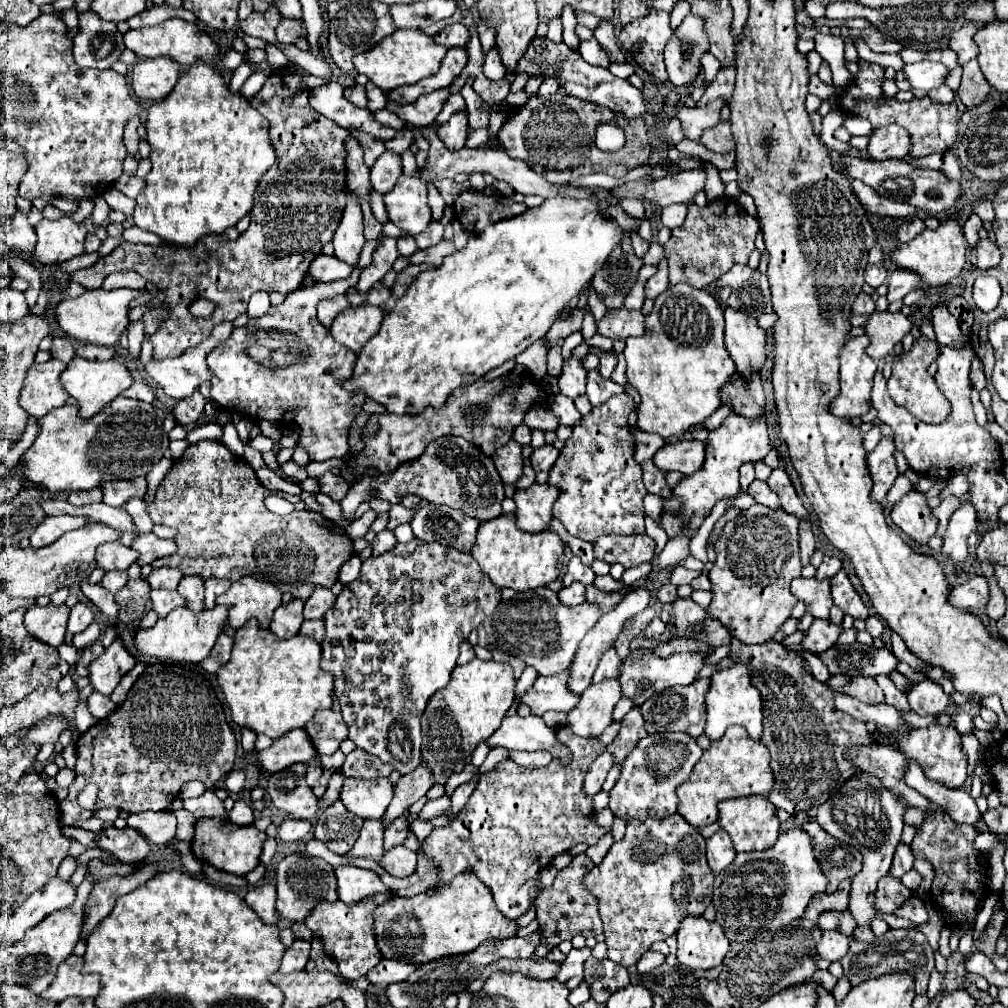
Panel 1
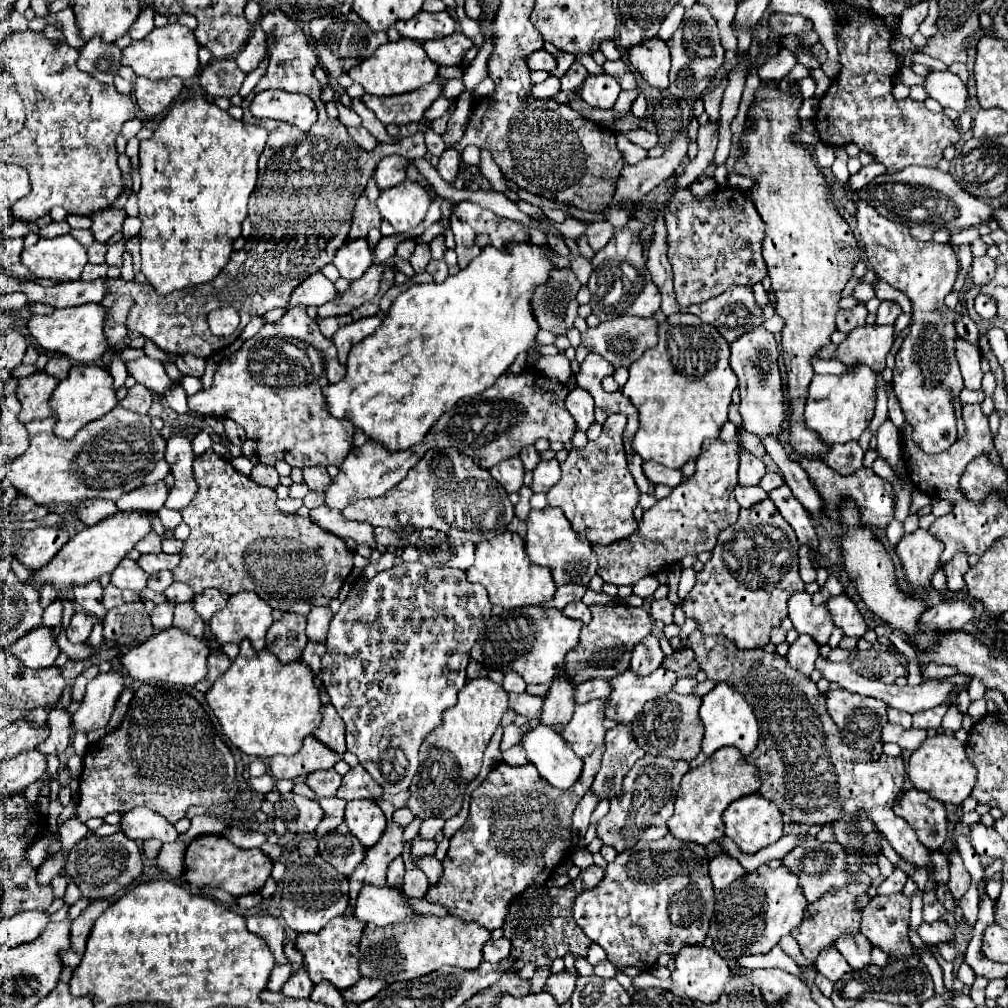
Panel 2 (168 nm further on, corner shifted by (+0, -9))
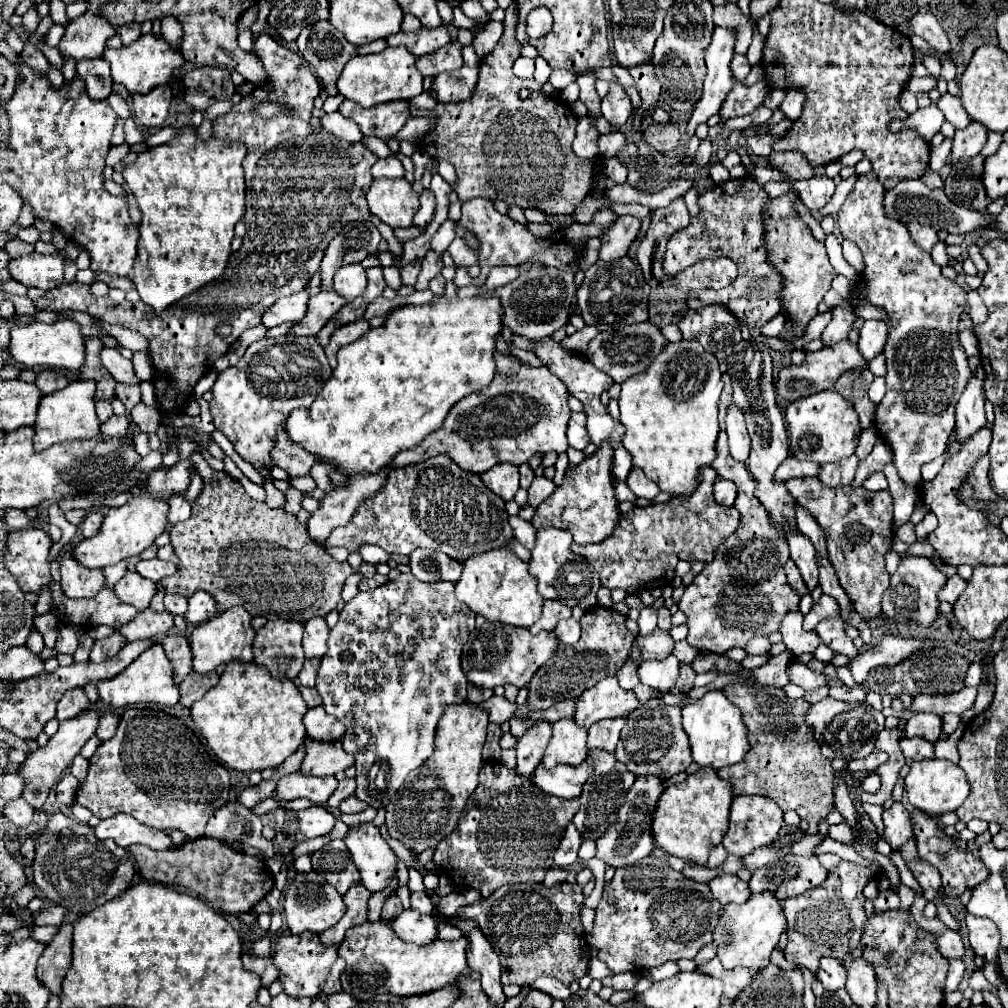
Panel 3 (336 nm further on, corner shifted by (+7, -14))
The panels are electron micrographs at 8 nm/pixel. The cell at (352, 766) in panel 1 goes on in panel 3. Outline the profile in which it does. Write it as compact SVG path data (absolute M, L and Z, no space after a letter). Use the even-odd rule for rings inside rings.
M345 778L345 780L341 780L341 782L339 782L337 790L335 790L335 792L333 792L333 796L327 800L327 804L335 808L335 806L339 806L339 802L341 802L341 800L345 800L345 798L353 796L353 792L355 792L355 780L353 780L353 778Z

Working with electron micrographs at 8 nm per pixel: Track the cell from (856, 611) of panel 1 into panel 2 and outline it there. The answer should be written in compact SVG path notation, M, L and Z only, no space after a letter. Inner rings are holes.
M842 593L842 595L836 595L834 599L830 599L828 603L828 609L830 609L830 615L834 619L834 623L838 627L842 627L844 635L850 635L850 637L864 637L864 633L868 631L868 625L862 617L862 613L858 611L858 607L852 603L852 599Z

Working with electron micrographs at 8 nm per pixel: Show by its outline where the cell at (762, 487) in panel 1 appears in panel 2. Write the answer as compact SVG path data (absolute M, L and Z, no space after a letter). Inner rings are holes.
M738 485L734 493L736 493L736 499L738 499L740 507L754 507L754 505L768 499L768 493L758 485L756 487L740 487Z

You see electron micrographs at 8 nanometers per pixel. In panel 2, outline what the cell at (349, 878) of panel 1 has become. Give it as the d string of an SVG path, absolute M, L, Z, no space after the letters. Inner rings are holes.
M362 883L362 889L354 903L354 917L364 923L374 923L386 927L404 921L412 915L410 907L404 903L402 895L388 885Z

